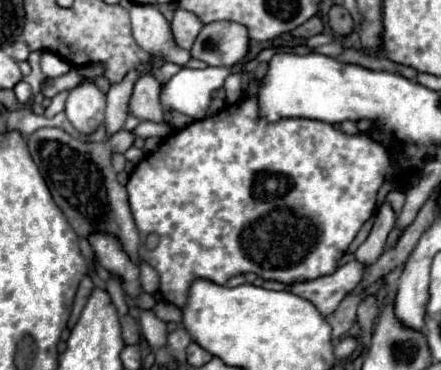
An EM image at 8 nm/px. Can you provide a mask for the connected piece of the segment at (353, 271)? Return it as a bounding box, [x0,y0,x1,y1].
[289,261,363,315]

